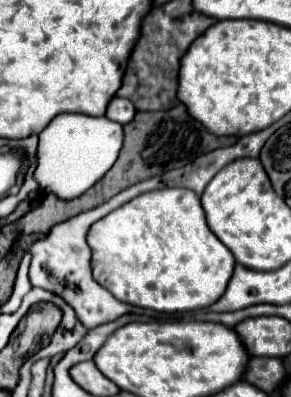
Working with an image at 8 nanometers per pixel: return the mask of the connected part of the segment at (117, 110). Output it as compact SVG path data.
M114 97L114 99L110 101L110 105L108 105L106 117L112 119L112 121L116 121L116 123L120 123L120 125L126 125L126 123L132 121L134 113L136 113L136 109L134 109L134 105L132 105L128 99L124 99L124 97Z

